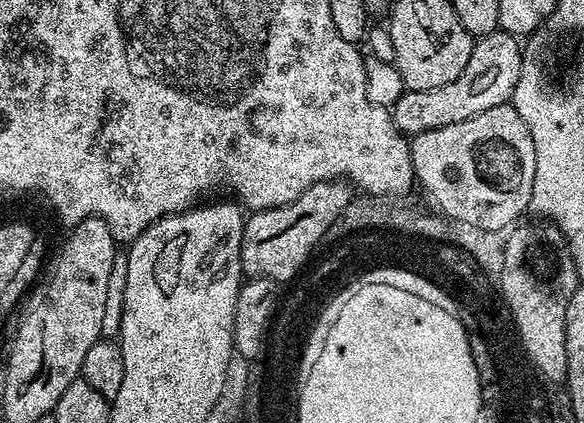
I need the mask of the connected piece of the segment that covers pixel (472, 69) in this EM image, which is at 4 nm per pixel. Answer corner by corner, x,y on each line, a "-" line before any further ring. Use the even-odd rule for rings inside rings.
502,30
478,37
473,54
469,54
469,62
465,62
465,70
461,70
453,82
445,82
445,86
433,90
404,91
393,109
396,126
400,132
413,137
425,130
437,130
437,126
465,122
465,118
473,118
473,114
481,114
481,110
508,103
521,74
523,53
520,37

